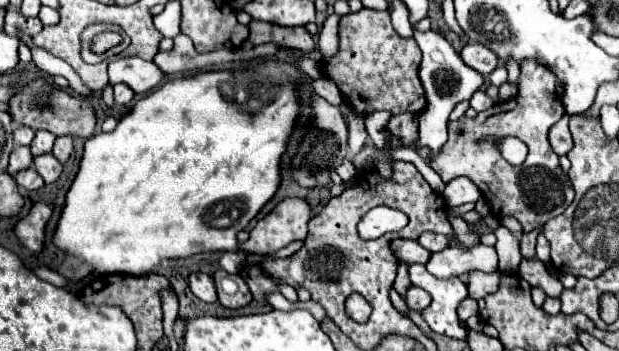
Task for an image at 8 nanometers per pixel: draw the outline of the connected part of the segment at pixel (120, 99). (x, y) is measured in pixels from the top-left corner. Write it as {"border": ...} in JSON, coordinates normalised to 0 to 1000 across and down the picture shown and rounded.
{"border":[[[187,239],[187,245],[184,245],[184,291],[187,291],[187,296],[204,302],[213,279],[216,279],[216,262],[207,256],[207,245],[200,245],[200,239]]]}

